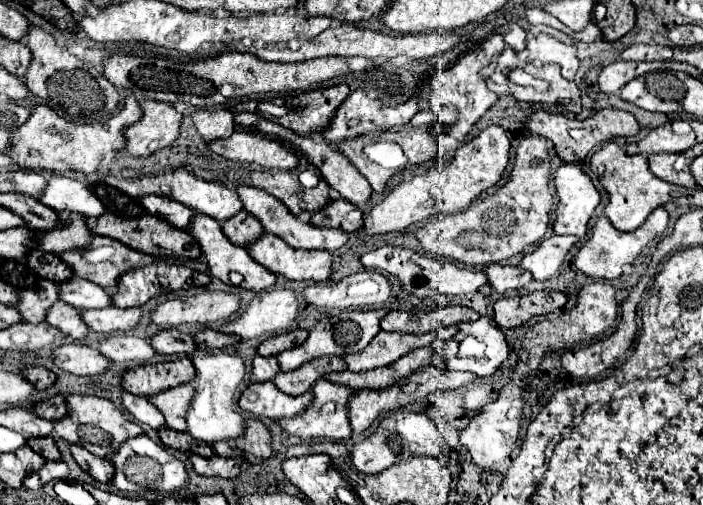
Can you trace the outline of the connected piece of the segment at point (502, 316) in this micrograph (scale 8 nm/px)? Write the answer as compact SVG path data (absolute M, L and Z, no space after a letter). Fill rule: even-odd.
M546 290L520 298L502 298L494 304L494 320L500 328L520 328L536 316L548 316L566 304L566 294Z

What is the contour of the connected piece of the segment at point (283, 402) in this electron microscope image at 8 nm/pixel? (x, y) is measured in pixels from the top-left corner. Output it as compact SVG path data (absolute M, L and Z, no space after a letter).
M262 382L262 384L250 384L242 396L240 396L240 408L258 416L258 418L292 418L298 416L308 408L308 404L314 400L312 392L306 392L302 396L288 396L274 382Z

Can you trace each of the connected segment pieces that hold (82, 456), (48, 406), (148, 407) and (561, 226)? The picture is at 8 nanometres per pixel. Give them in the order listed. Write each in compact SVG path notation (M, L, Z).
M70 446L72 450L72 456L76 458L78 466L88 472L96 482L102 482L102 484L110 484L112 478L114 478L114 466L110 460L106 458L98 458L90 452L86 452L84 448L78 448L78 446Z
M54 396L50 400L44 400L44 402L34 406L34 412L44 420L62 420L68 414L66 398L64 396Z
M124 392L122 404L124 404L124 408L126 408L138 422L148 424L148 426L154 428L154 430L166 428L166 420L164 420L162 412L160 412L152 402L148 402L148 398L142 398L142 396L134 396L134 394Z
M562 164L554 174L560 202L556 206L554 232L584 238L588 220L600 204L600 192L594 180L578 164Z

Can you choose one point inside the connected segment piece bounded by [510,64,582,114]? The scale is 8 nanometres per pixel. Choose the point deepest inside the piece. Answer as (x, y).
(561, 91)

